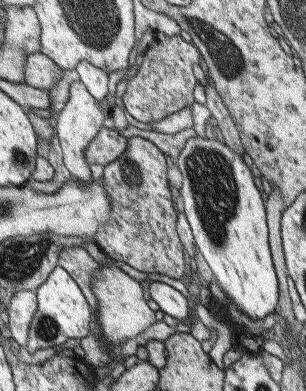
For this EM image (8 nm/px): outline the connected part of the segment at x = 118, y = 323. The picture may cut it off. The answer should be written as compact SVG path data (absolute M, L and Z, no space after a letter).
M106 261L92 278L92 289L99 298L98 324L102 330L104 342L108 344L125 344L131 338L137 338L141 332L147 330L155 322L153 307L147 306L145 290L141 281L132 277L117 263Z

